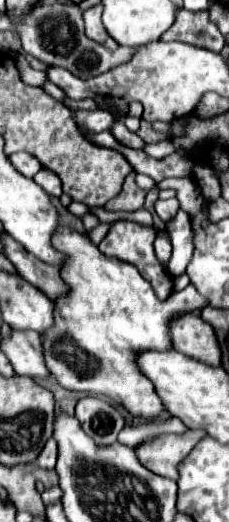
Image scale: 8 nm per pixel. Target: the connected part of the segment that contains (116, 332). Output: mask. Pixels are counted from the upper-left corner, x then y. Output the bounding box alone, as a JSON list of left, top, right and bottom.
[40,225,206,419]

